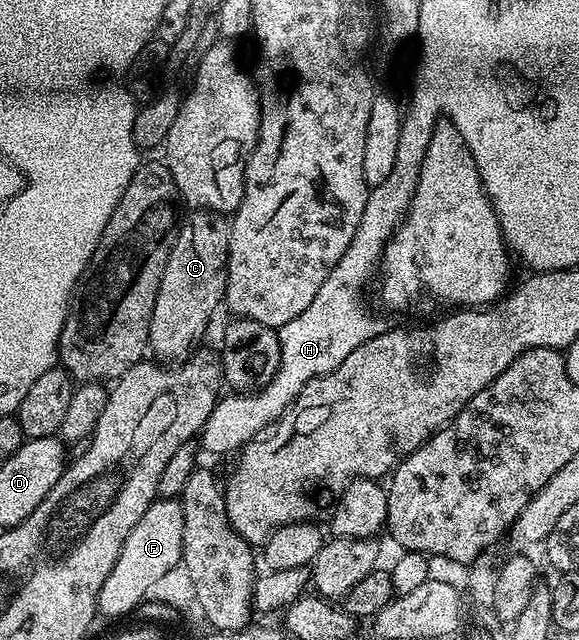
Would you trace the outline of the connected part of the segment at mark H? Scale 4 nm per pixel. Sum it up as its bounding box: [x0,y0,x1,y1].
[199,149,421,456]

